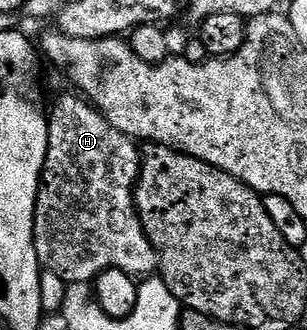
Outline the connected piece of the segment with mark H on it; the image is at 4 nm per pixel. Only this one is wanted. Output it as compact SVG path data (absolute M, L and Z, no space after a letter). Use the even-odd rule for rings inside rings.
M72 94L58 99L53 106L51 103L48 114L48 151L40 174L34 220L34 244L41 267L57 274L66 284L91 283L107 270L121 270L137 280L155 275L156 249L150 244L136 211L141 151L133 139L110 125L91 102Z

